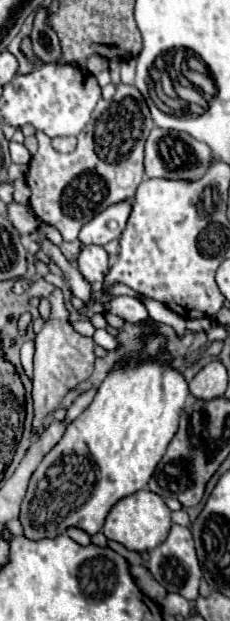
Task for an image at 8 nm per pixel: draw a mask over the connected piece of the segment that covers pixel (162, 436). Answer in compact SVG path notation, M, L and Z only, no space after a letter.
M145 361L135 369L123 369L123 363L115 365L97 389L93 403L65 429L61 441L43 457L35 469L19 513L19 521L25 529L23 535L31 541L41 541L45 537L61 535L67 527L83 529L87 535L99 533L109 509L119 499L143 489L151 479L153 469L177 433L179 415L187 395L189 389L183 375L175 369L169 369L167 363Z

